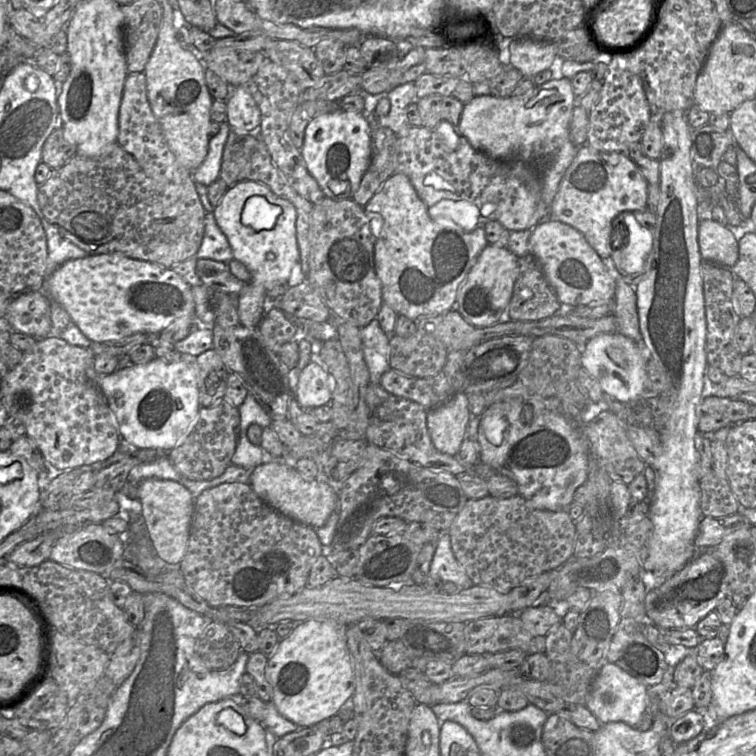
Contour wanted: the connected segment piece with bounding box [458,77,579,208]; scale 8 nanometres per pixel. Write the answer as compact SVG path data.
M551 79L520 96L474 96L464 104L458 130L474 149L488 157L505 163L522 162L535 169L540 176L541 198L551 208L560 182L579 148L570 137L575 105L571 80Z

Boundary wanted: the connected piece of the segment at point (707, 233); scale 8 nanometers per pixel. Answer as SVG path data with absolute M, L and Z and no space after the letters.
M713 219L698 225L699 250L703 260L731 268L738 260L738 240L727 225Z

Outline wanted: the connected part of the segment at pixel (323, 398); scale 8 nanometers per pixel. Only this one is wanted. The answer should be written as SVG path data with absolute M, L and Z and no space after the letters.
M313 359L298 375L296 400L303 409L310 410L330 404L334 389L333 377L320 361Z

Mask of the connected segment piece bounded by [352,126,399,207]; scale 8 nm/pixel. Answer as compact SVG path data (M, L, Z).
M387 126L372 132L372 158L352 199L365 206L397 167L398 135Z

